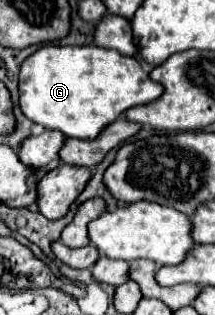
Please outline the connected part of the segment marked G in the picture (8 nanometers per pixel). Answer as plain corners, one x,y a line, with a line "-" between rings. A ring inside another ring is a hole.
41,46
35,54
23,60
19,72
19,106
21,112
35,124
47,130
59,130
69,138
95,138
103,126
111,124
119,114
137,104
149,104
163,94
163,86
153,82
141,64
123,56
117,50
91,46

